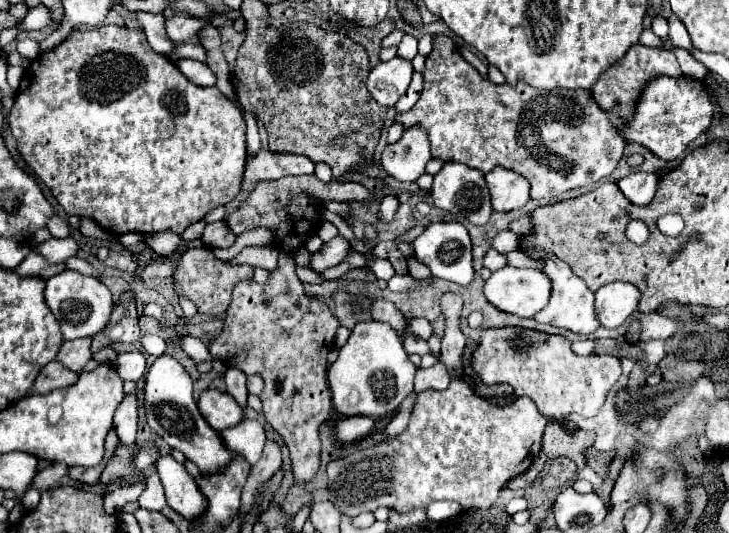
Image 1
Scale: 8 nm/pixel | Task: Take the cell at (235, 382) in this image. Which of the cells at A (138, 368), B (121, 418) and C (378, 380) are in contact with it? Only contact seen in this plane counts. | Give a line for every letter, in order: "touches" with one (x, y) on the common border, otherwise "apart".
A: apart
B: apart
C: apart

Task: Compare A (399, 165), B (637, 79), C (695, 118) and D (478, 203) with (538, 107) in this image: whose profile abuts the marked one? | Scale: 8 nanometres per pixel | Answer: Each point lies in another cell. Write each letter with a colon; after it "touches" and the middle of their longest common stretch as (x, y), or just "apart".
A: touches (426, 135)
B: touches (599, 106)
C: touches (621, 134)
D: touches (466, 165)

